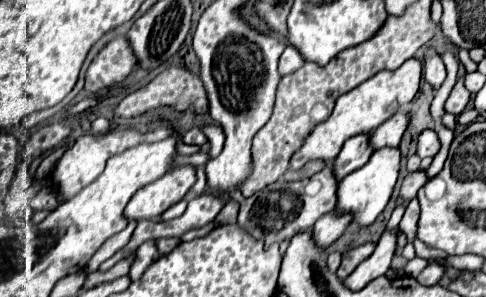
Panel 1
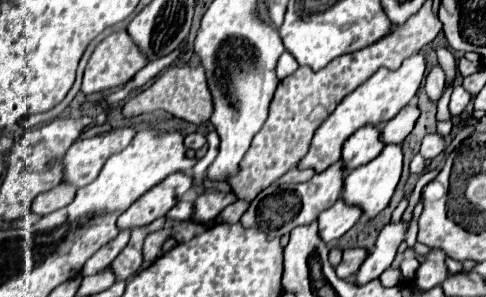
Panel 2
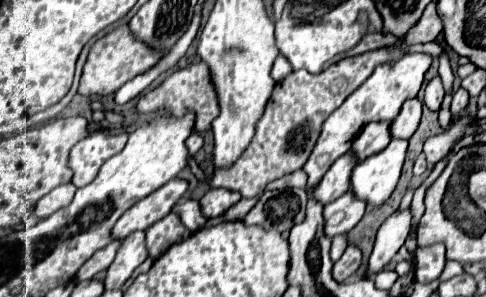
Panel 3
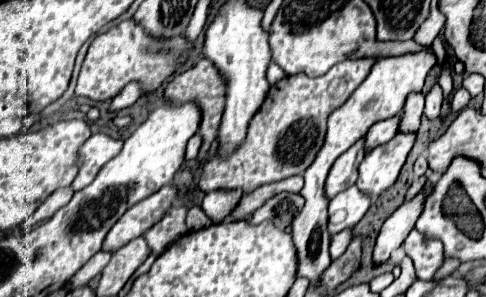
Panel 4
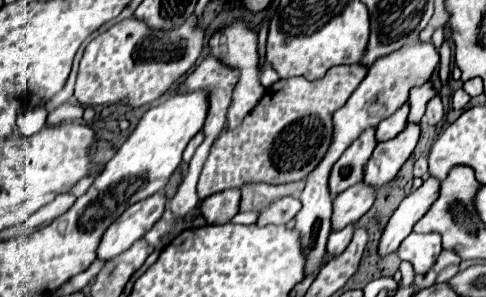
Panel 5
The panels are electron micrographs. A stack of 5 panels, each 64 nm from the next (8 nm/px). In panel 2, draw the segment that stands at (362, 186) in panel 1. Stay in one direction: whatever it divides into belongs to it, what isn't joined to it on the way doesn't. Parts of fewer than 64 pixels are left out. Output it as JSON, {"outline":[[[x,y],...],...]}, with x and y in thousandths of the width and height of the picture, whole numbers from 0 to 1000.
{"outline":[[[815,485],[790,492],[790,505],[770,539],[761,539],[761,552],[741,559],[712,593],[708,633],[704,633],[704,673],[720,694],[741,694],[745,721],[765,741],[798,694],[811,653],[811,633],[823,606],[823,579],[827,579],[827,492],[815,492]]]}

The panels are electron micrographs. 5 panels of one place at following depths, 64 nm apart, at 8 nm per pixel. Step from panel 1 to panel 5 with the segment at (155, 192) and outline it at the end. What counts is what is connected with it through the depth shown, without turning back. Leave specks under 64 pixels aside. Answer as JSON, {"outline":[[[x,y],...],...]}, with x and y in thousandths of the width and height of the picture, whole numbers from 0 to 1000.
{"outline":[[[325,646],[259,700],[259,714],[214,781],[202,835],[202,869],[226,875],[263,842],[280,808],[296,795],[296,781],[305,781],[305,768],[325,747],[325,734],[337,721],[342,680],[342,653]]]}

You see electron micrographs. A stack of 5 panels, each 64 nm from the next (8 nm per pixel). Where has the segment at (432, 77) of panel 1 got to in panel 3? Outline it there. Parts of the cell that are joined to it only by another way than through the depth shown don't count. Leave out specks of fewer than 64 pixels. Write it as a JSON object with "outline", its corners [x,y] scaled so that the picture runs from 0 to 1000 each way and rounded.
{"outline":[[[893,256],[881,290],[877,290],[877,316],[872,316],[872,350],[885,364],[885,370],[901,370],[905,350],[909,350],[909,330],[914,330],[914,296],[909,296],[909,263],[905,256]]]}

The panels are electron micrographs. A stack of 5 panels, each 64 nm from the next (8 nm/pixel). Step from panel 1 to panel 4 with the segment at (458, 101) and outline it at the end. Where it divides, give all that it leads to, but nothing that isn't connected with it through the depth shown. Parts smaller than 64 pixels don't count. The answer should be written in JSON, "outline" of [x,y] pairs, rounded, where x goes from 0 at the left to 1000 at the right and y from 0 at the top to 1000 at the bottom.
{"outline":[[[942,296],[930,323],[930,377],[947,377],[951,364],[959,364],[963,337],[967,337],[967,316],[955,296]]]}

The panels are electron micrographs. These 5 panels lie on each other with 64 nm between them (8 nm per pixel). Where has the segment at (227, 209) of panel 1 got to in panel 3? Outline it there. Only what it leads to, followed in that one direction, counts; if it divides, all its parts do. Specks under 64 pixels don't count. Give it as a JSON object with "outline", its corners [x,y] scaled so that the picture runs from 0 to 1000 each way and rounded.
{"outline":[[[498,667],[490,687],[481,687],[477,700],[469,700],[469,741],[498,741],[514,707],[519,707],[519,694],[527,687],[527,673],[531,667]]]}

